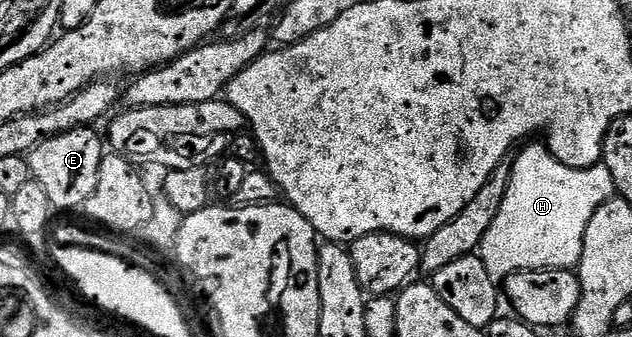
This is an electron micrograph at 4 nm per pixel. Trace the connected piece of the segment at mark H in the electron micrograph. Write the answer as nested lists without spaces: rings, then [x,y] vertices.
[[[526,145],[524,147],[526,150],[523,151],[518,158],[514,157],[512,159],[513,170],[511,172],[509,187],[507,188],[507,196],[503,196],[503,208],[499,208],[499,216],[495,216],[491,228],[487,228],[487,236],[483,236],[483,240],[481,241],[479,256],[487,268],[487,272],[491,272],[491,276],[495,280],[504,280],[508,274],[513,274],[516,270],[573,270],[580,266],[587,224],[591,224],[591,216],[595,216],[595,212],[600,206],[609,201],[615,194],[613,181],[611,180],[611,172],[607,172],[607,168],[603,164],[592,166],[586,170],[567,168],[567,164],[563,164],[550,152],[548,145],[528,146],[529,145]]]

